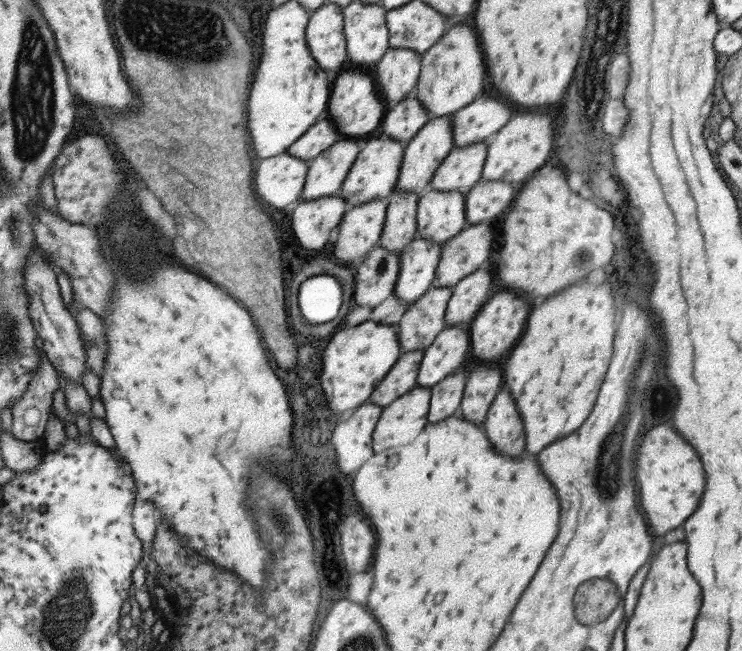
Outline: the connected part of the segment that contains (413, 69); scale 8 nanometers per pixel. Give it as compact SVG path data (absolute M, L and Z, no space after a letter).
M388 47L373 66L374 82L389 107L412 95L420 70L420 54L411 49Z

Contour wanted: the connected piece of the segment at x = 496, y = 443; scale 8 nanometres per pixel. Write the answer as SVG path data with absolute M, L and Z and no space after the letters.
M502 386L498 390L487 409L483 427L495 450L509 456L524 452L523 421L507 388Z

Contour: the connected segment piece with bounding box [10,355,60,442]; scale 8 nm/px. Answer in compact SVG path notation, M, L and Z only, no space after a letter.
M39 355L41 362L37 364L37 370L29 382L29 386L25 388L23 396L13 404L13 412L11 413L10 432L14 438L24 440L25 442L39 442L45 432L45 426L49 422L49 407L53 406L53 392L59 390L59 384L56 379L56 371L50 365L45 355Z

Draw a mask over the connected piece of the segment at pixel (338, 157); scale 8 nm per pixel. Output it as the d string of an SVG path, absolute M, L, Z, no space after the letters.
M341 137L308 163L299 200L335 195L359 152L357 138Z

